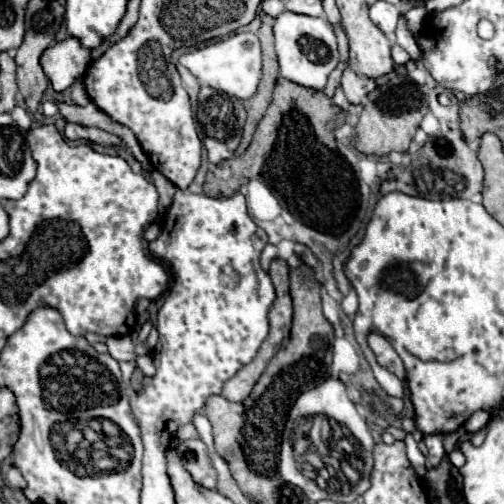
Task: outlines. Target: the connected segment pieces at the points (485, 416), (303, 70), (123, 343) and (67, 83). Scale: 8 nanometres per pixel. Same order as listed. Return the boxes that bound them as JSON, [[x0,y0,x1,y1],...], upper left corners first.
[[466,409,490,433],[274,11,340,91],[106,335,136,361],[40,35,90,93]]

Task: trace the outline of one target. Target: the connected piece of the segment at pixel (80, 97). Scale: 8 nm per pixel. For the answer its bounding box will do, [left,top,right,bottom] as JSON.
[72,79,90,105]

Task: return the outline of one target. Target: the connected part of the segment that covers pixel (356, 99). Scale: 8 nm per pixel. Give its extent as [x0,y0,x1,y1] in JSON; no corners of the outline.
[342,69,376,105]

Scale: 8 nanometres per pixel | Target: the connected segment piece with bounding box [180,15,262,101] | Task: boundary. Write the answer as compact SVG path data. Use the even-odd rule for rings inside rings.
M257 15L255 19L248 25L244 26L238 33L210 43L206 47L200 47L192 53L186 53L180 57L180 65L188 67L188 71L202 83L214 89L220 89L236 99L250 99L254 97L258 83L262 79L262 55L260 49L260 41L258 41L258 30L261 25L261 19Z

